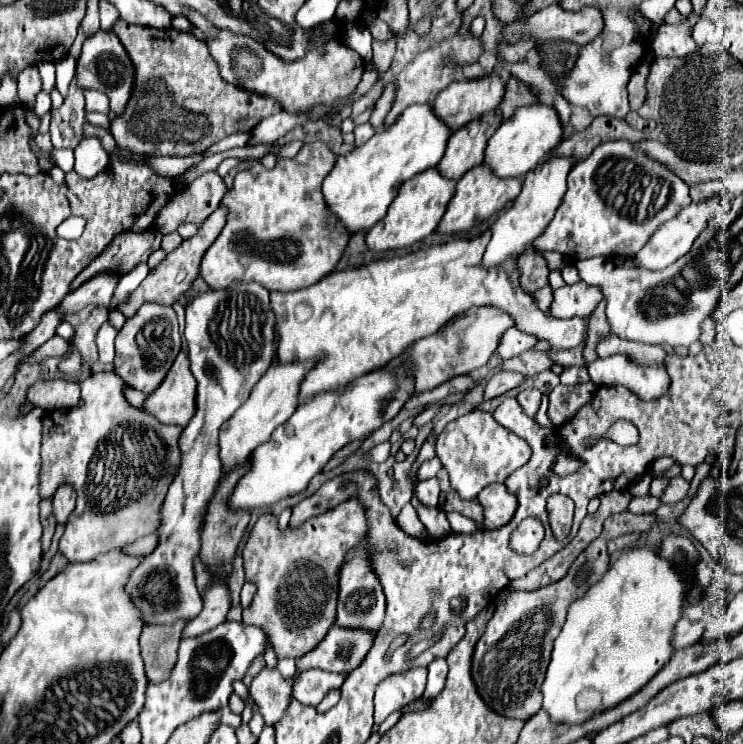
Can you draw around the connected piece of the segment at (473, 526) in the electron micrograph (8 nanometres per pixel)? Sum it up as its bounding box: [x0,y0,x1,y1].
[447,512,479,534]

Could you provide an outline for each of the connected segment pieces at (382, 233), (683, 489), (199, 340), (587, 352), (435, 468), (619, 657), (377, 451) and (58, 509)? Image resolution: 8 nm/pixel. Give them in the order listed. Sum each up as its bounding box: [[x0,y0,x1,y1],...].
[[365,168,455,252],[661,476,689,504],[125,282,275,624],[584,299,610,366],[417,456,441,480],[543,548,689,724],[371,442,391,462],[53,486,75,524]]

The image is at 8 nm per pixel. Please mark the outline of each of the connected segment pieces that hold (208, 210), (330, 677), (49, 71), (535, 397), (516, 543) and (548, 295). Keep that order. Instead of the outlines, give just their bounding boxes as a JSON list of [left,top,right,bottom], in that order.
[[155,172,225,234],[293,668,345,706],[37,62,55,94],[517,388,541,418],[511,518,543,554],[533,286,553,310]]

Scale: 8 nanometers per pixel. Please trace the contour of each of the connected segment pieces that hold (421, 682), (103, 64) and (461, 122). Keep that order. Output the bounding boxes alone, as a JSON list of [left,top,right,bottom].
[[374,668,427,724],[75,30,135,116],[433,74,505,130]]

